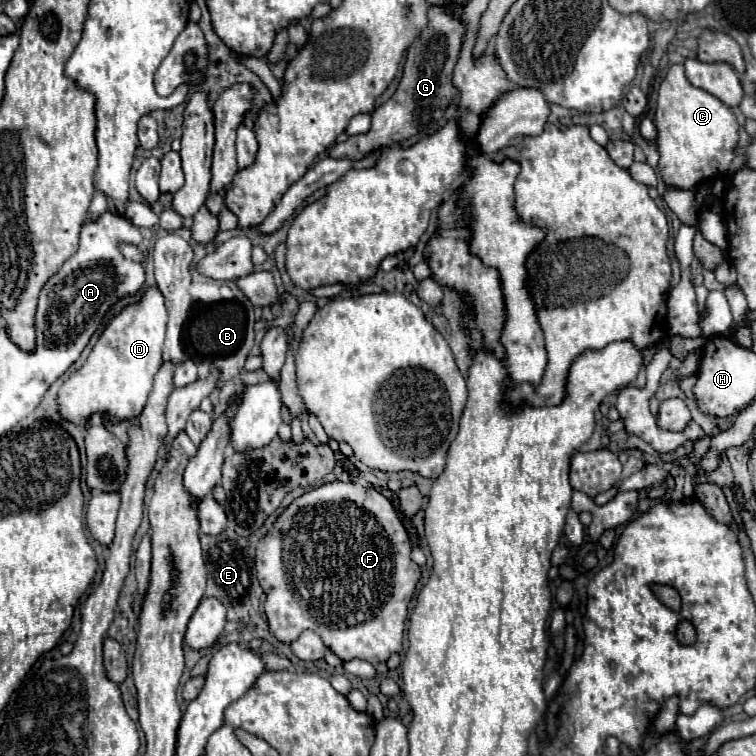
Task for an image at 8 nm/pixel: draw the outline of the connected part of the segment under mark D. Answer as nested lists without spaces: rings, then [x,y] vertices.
[[[152,287],[144,297],[116,315],[94,345],[86,363],[64,381],[56,395],[58,413],[62,419],[84,425],[90,417],[106,417],[110,425],[136,419],[148,403],[154,375],[162,365],[166,333],[166,307],[162,293]]]

